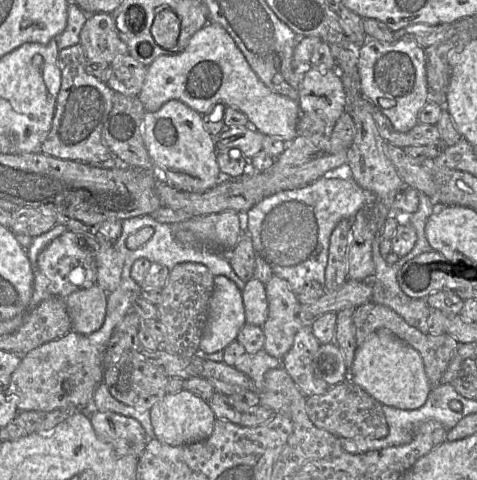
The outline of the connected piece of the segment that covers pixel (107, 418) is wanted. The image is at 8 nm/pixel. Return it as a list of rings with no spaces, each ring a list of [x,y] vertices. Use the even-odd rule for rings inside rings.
[[[93,410],[89,419],[96,435],[111,444],[118,454],[137,458],[143,454],[148,439],[145,430],[134,418]]]

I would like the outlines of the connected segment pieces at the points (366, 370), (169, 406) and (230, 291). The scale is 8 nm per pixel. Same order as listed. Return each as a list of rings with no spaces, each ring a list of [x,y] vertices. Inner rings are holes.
[[[386,328],[369,334],[357,348],[349,378],[382,405],[403,410],[421,407],[431,390],[419,352]]]
[[[187,390],[166,394],[150,409],[155,438],[171,446],[188,445],[203,441],[214,430],[215,414],[207,401]]]
[[[215,276],[208,318],[199,346],[201,354],[224,351],[236,341],[245,323],[241,290],[226,276]]]

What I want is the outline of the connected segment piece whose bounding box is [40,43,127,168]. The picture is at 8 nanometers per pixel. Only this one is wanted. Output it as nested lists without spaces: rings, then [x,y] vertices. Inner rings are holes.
[[[80,43],[59,51],[61,87],[51,129],[44,139],[40,152],[61,160],[77,161],[104,168],[127,167],[107,148],[102,129],[113,107],[115,92],[104,82],[85,71],[86,57]]]

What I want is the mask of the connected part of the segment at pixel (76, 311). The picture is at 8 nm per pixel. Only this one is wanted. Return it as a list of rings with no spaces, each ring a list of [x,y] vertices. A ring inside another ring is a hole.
[[[97,284],[66,297],[64,300],[72,330],[82,335],[99,330],[105,320],[107,298],[108,293]]]

